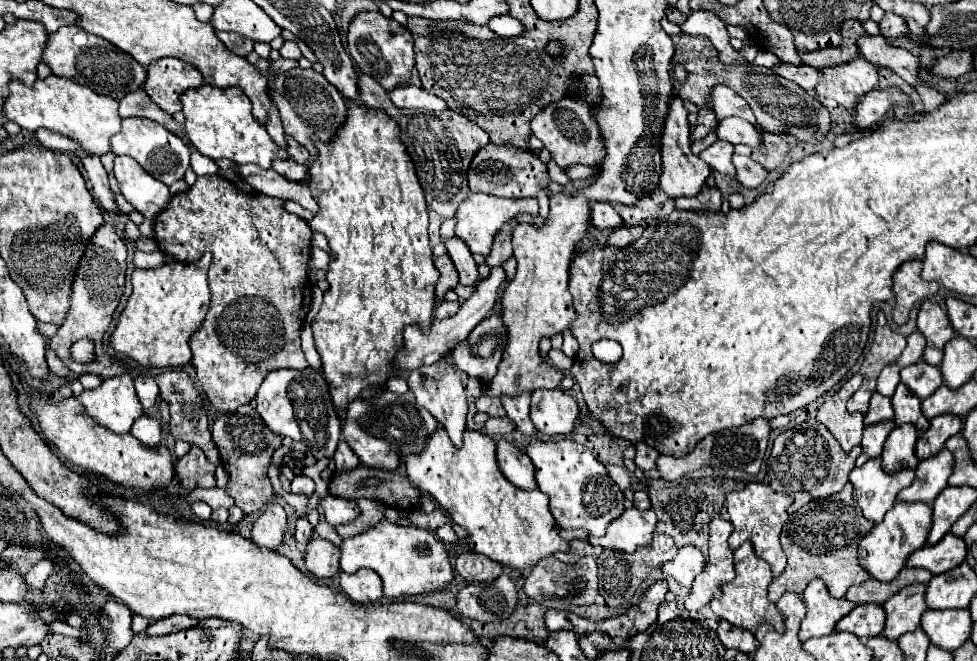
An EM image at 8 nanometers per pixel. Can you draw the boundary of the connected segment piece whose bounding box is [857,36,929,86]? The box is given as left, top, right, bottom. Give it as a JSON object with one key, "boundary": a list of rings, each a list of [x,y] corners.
{"boundary":[[[865,36],[857,42],[857,46],[859,46],[863,58],[867,58],[871,64],[891,68],[903,80],[907,80],[911,86],[929,86],[919,80],[921,62],[909,50],[885,42],[883,36]]]}

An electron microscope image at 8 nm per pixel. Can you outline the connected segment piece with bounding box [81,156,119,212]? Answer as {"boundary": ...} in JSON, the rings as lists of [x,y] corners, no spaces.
{"boundary":[[[85,156],[81,158],[81,164],[89,176],[89,182],[91,182],[91,188],[93,188],[93,194],[95,198],[99,200],[99,204],[105,208],[105,210],[113,210],[113,212],[119,212],[115,202],[113,202],[113,192],[109,188],[109,180],[107,180],[107,172],[99,160],[99,156]]]}

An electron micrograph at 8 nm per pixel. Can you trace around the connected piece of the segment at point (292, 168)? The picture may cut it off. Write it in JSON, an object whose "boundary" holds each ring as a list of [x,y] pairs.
{"boundary":[[[289,158],[289,160],[273,160],[273,168],[275,168],[275,172],[279,172],[285,178],[295,180],[295,182],[301,182],[307,176],[307,170],[309,170],[309,166],[299,164],[293,158]]]}

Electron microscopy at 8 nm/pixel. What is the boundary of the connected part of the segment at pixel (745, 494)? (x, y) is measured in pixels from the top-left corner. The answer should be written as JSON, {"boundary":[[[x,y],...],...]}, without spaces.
{"boundary":[[[755,482],[747,484],[741,492],[729,492],[727,494],[727,512],[729,512],[731,524],[735,526],[733,534],[729,536],[729,548],[737,550],[743,542],[751,542],[755,554],[771,566],[771,572],[777,578],[785,570],[785,554],[779,544],[779,534],[787,520],[787,506],[791,506],[791,504],[793,504],[791,496],[777,494],[771,486],[755,484]]]}

